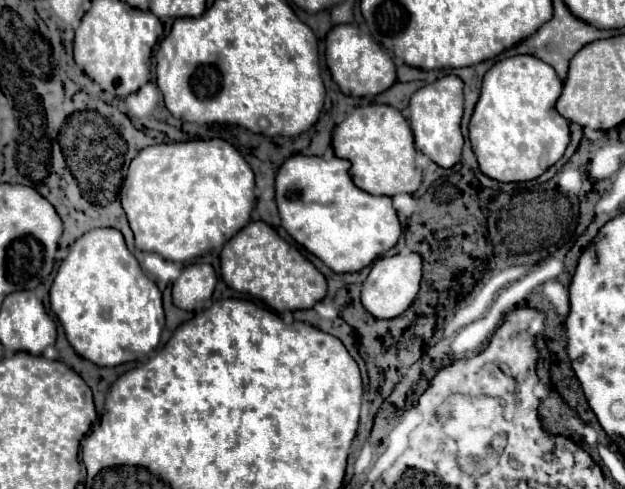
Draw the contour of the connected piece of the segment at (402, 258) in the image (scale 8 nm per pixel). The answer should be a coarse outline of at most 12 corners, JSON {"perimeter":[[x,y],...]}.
{"perimeter":[[418,253],[382,257],[362,285],[376,319],[398,317],[422,279]]}

